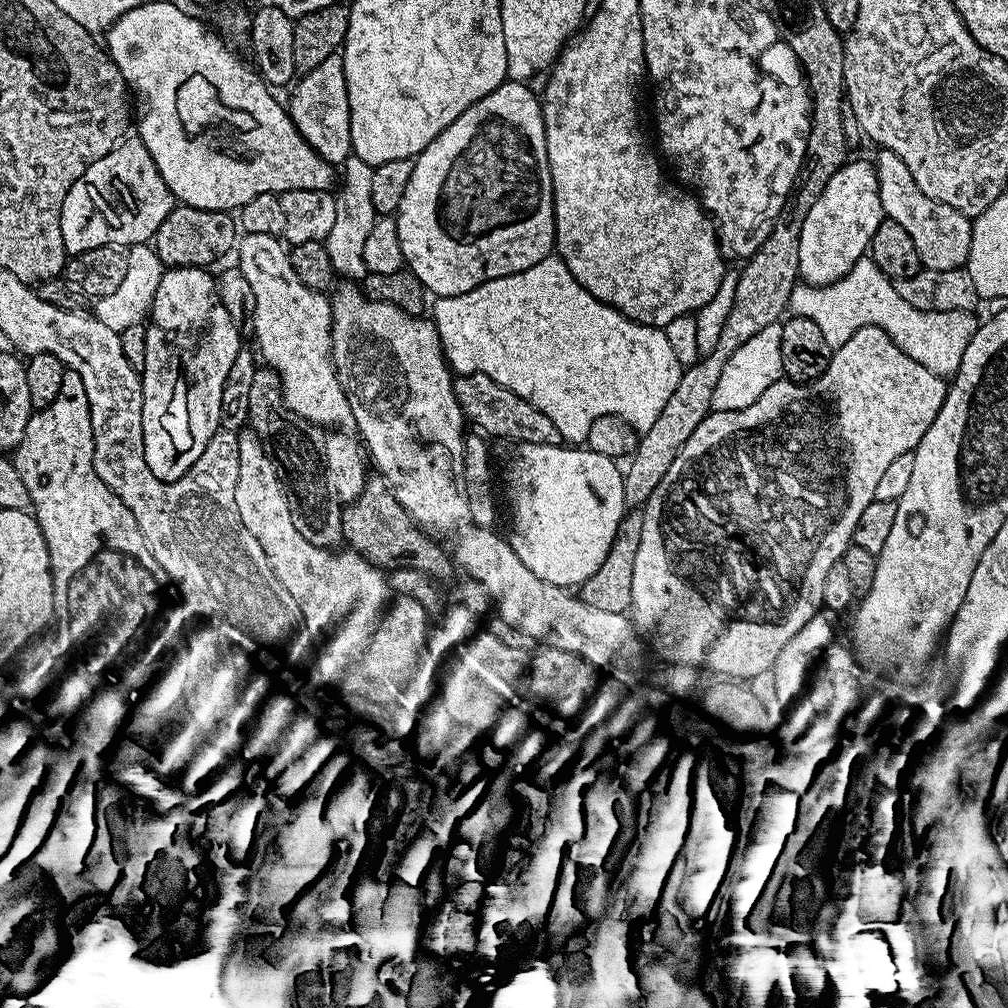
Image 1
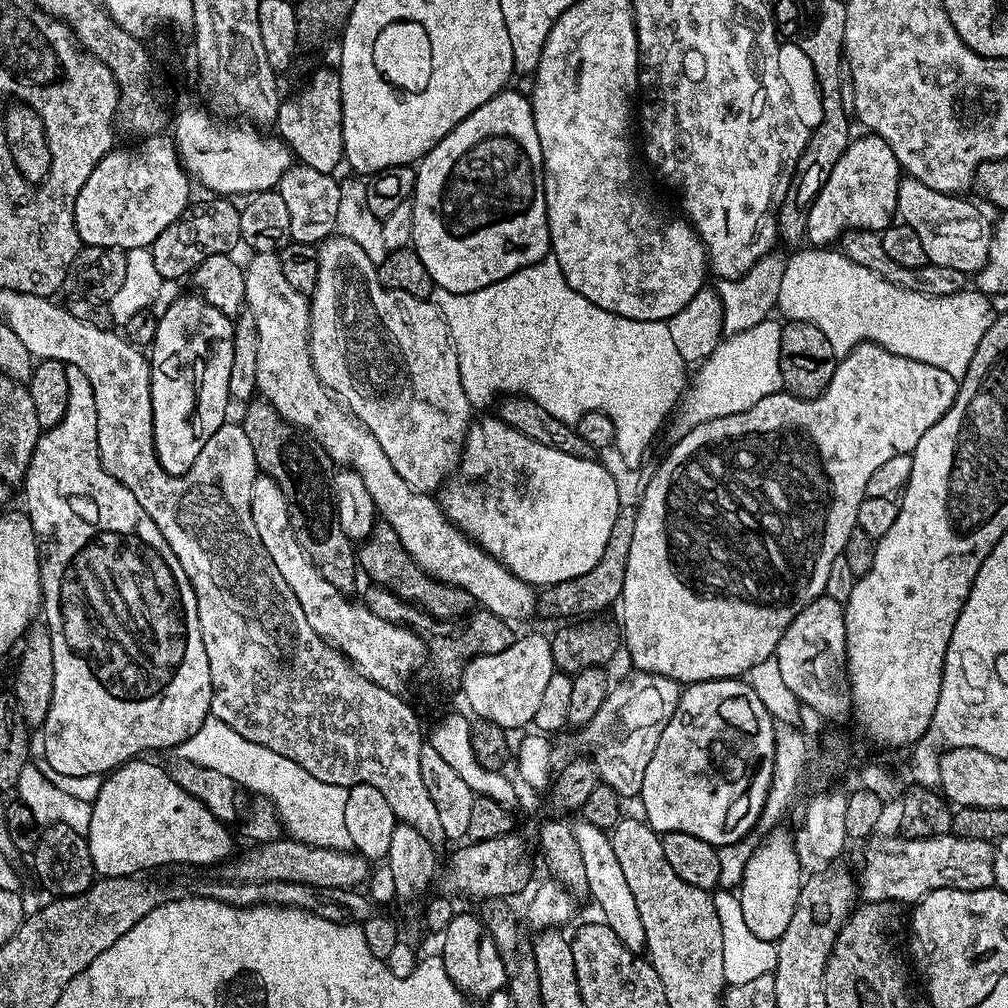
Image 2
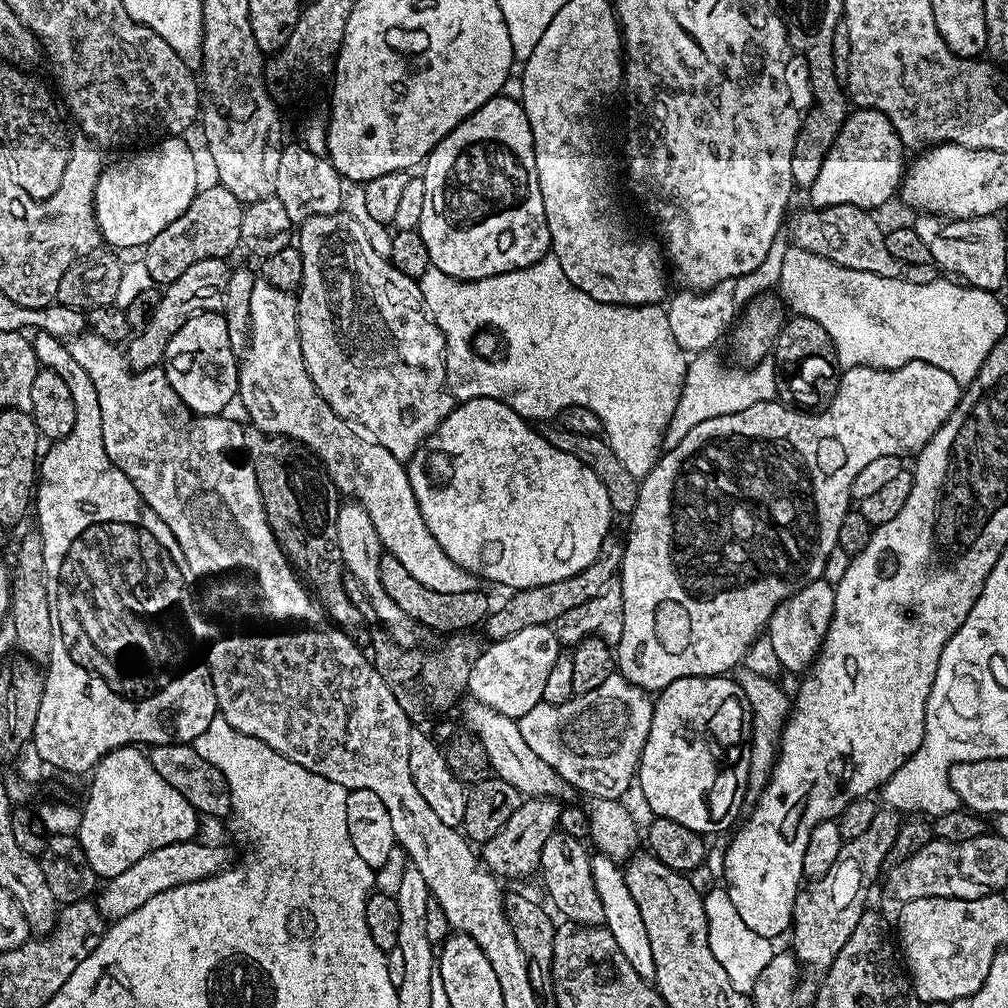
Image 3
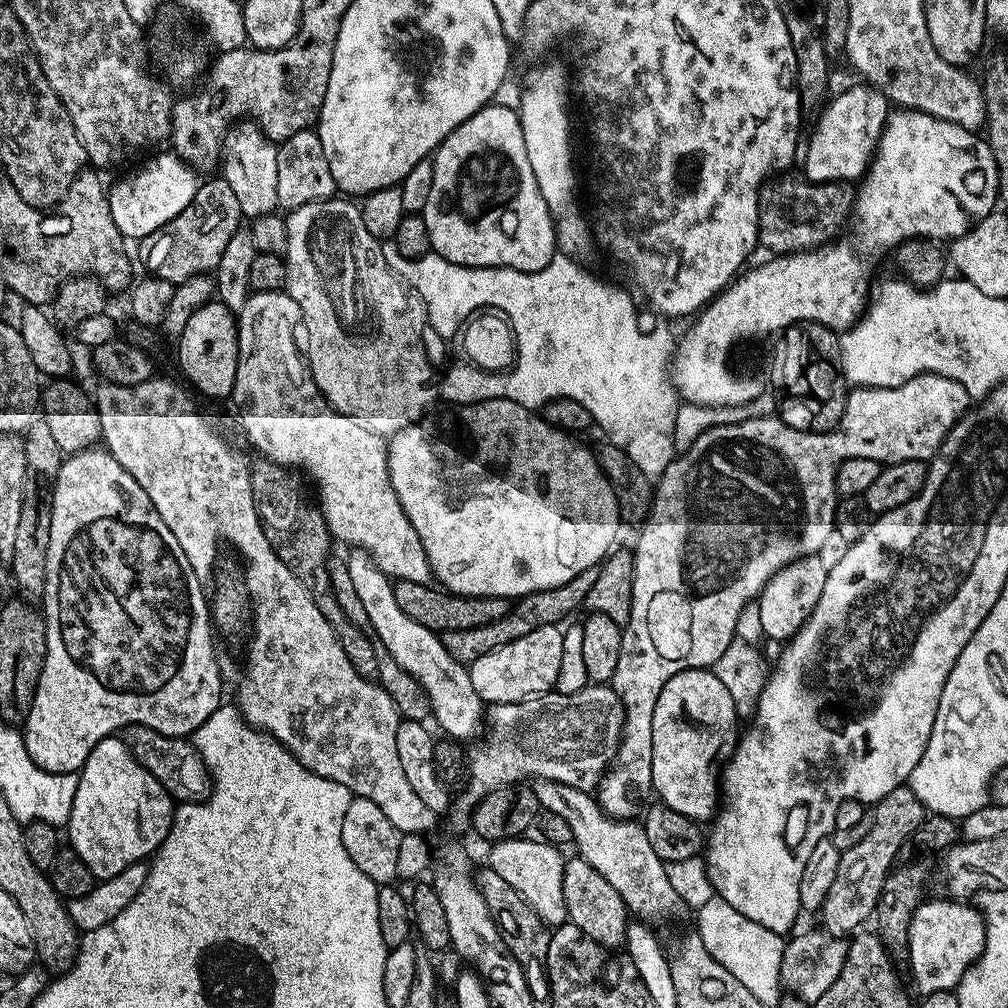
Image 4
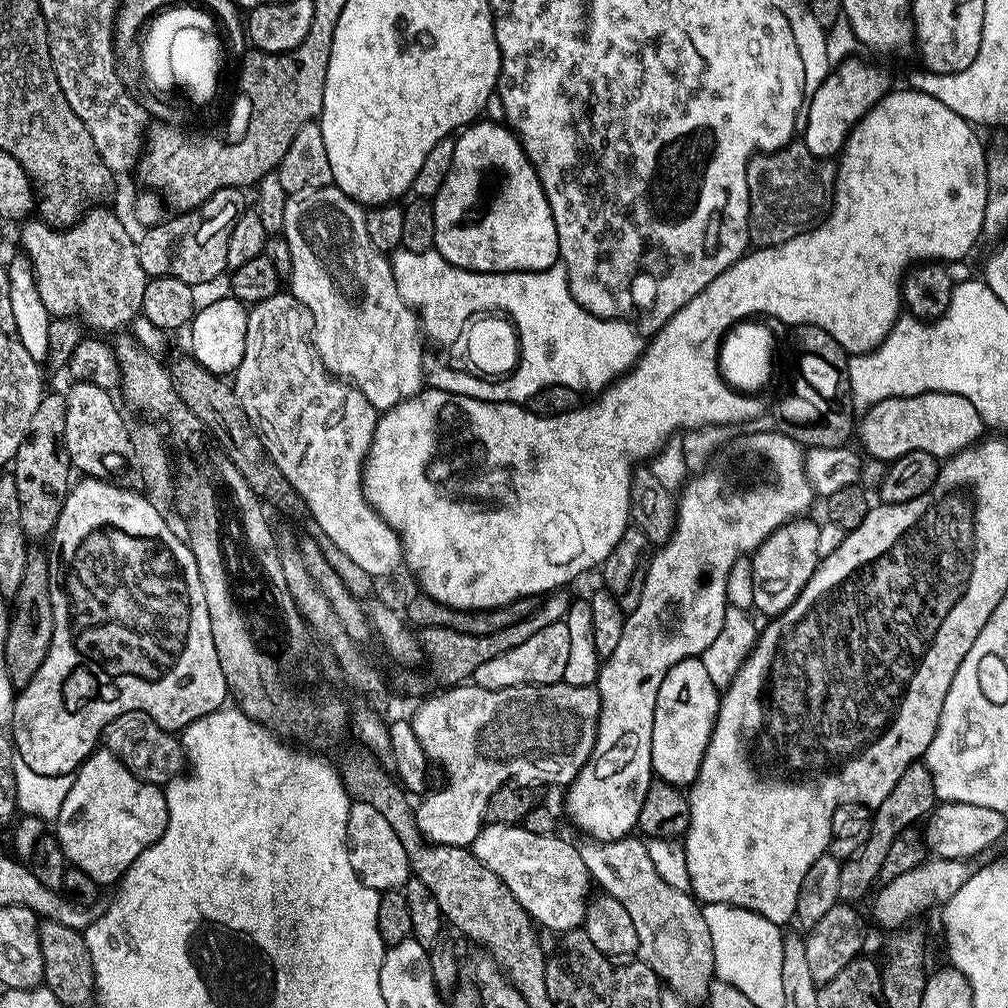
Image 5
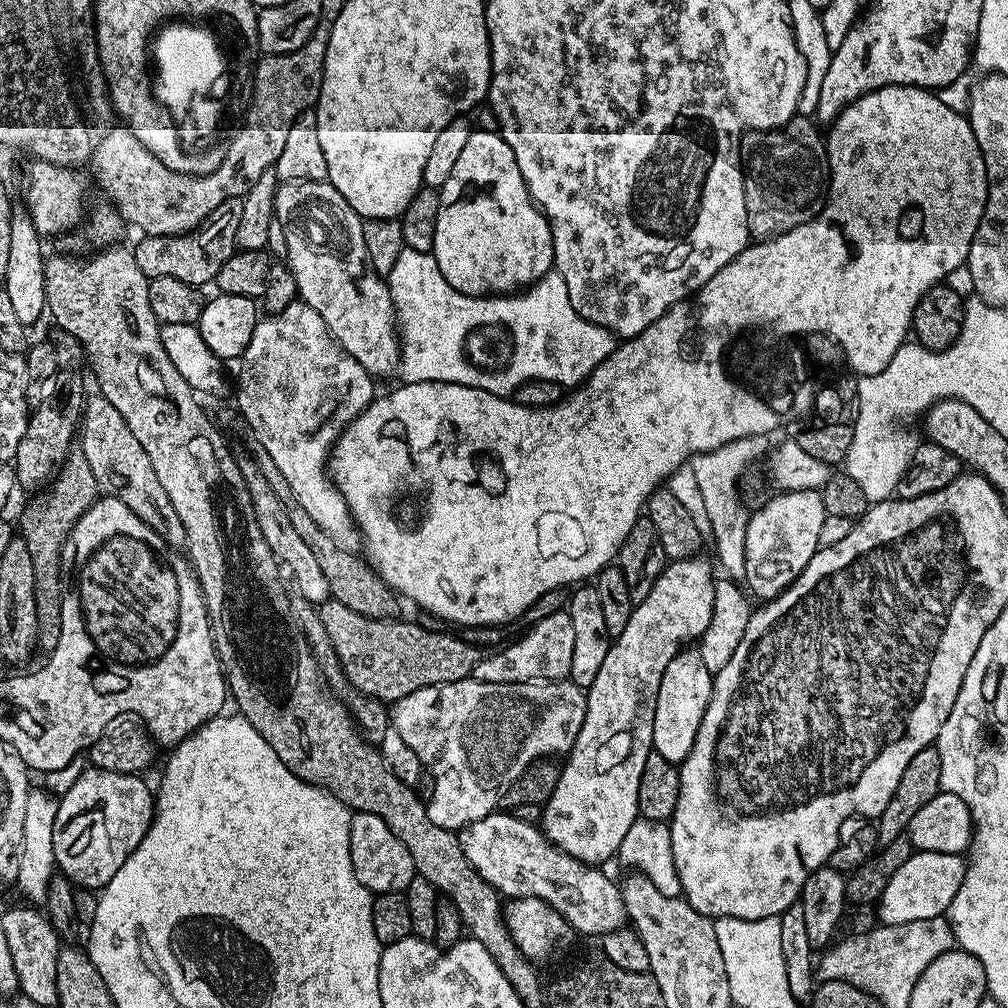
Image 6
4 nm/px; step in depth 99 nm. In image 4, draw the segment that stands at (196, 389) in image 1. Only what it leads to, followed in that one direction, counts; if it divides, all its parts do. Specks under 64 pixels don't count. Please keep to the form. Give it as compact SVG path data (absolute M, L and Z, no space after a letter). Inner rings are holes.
M219 302L203 304L186 322L184 329L178 333L180 345L176 356L180 359L180 368L184 376L204 396L231 397L232 387L238 370L238 327L233 309Z

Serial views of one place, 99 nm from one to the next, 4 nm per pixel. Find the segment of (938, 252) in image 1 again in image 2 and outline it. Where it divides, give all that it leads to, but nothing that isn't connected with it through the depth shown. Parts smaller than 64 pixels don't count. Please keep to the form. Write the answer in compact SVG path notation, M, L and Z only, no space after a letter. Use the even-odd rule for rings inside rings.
M904 178L898 186L896 210L899 219L911 226L914 234L918 234L929 264L950 266L950 270L975 274L988 260L993 225L987 224L980 217L979 210L959 195L930 190L930 186L922 182Z

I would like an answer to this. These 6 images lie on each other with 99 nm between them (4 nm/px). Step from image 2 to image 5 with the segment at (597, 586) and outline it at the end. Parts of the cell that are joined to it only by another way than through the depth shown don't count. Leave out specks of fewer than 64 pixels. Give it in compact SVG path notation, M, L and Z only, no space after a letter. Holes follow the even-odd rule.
M557 590L545 595L537 603L534 614L522 618L522 622L514 622L514 626L506 626L506 630L497 630L494 634L458 634L458 630L445 628L423 629L423 655L432 663L433 674L444 683L441 685L455 686L471 681L475 677L478 666L490 662L490 658L498 658L498 654L506 654L506 650L514 650L514 646L522 646L522 642L526 642L526 638L534 638L538 630L564 620L573 601L573 597L567 596L566 593L567 591Z

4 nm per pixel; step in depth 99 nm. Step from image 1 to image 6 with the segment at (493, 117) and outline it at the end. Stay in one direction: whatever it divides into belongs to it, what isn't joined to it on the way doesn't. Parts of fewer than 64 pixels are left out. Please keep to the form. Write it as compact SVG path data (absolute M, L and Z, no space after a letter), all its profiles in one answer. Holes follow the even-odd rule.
M473 130L454 171L439 188L440 209L438 226L434 226L432 257L438 262L438 270L454 290L467 296L489 294L515 294L537 284L545 274L554 268L554 242L548 219L537 208L518 170L514 150L495 132Z

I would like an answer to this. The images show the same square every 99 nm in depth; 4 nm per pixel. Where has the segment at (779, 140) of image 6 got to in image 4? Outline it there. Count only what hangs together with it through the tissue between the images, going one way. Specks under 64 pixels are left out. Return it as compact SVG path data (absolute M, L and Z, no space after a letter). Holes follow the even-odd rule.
M792 175L773 179L760 194L758 244L761 249L769 248L772 254L807 252L833 243L841 235L840 227L847 220L849 223L854 212L851 183L813 184L811 180Z

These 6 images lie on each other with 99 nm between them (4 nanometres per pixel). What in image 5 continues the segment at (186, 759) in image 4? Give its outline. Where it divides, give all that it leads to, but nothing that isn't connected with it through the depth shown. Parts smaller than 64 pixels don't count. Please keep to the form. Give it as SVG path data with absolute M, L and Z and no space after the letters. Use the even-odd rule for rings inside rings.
M121 712L108 721L102 740L138 780L144 780L148 784L166 786L185 771L186 757L181 737L175 732L160 728L158 722L154 722L154 718L145 712Z

